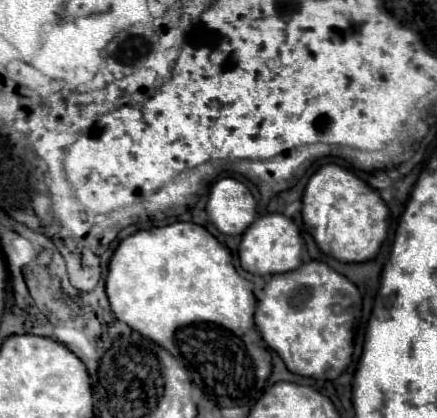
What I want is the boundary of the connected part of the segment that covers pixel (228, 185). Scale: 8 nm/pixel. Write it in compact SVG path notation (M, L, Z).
M220 178L210 190L206 214L222 234L238 236L254 222L256 200L240 180Z

